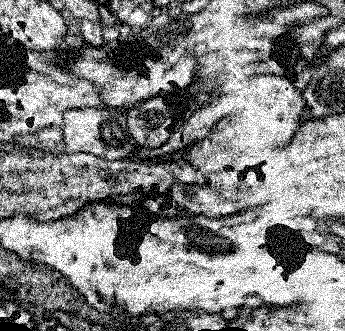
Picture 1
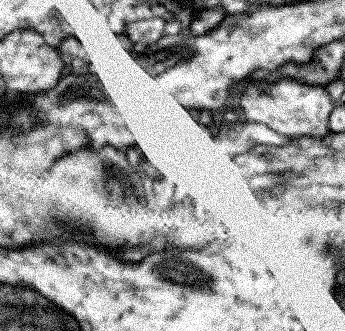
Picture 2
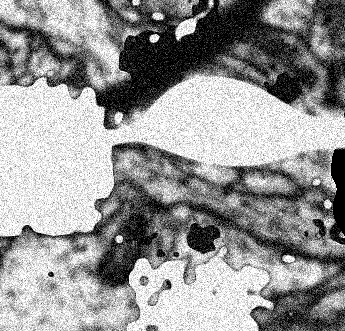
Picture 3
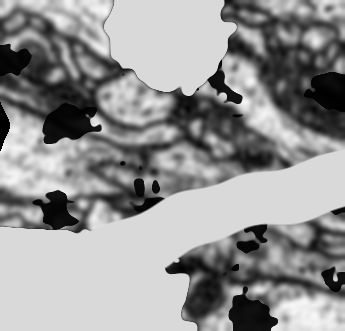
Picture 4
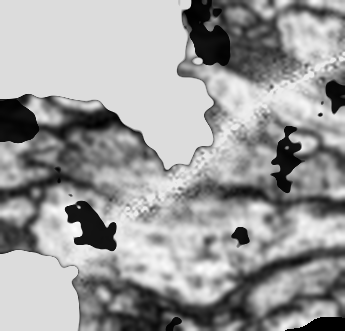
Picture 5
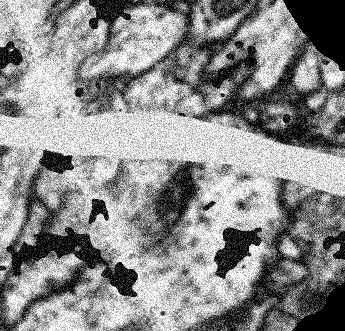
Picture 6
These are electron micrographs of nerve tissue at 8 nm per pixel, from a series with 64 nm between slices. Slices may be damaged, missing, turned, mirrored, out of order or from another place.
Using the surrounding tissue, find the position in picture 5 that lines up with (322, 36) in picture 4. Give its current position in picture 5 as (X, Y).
(249, 15)

